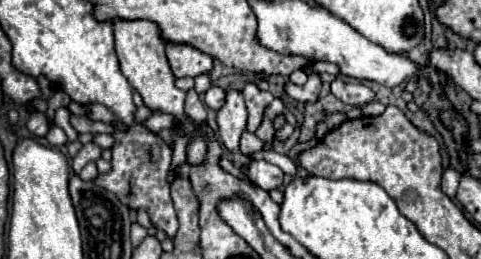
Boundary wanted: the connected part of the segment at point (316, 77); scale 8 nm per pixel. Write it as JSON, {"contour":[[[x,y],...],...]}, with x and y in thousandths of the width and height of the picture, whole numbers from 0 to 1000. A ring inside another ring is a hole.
{"contour":[[[647,278],[640,286],[638,317],[620,332],[607,317],[595,317],[590,332],[593,359],[611,386],[624,386],[632,398],[653,398],[661,386],[663,359],[669,336],[669,301],[661,278]]]}

